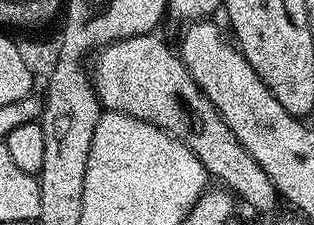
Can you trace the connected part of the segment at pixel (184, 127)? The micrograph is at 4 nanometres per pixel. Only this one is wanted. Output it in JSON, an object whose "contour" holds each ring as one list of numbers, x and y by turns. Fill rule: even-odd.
{"contour":[[146,33,137,35,133,39,121,39,117,43,98,50,94,54,93,60,95,60,95,66,90,66,89,81,95,94,99,96,99,104,104,110,141,119,145,123,165,131,169,136,177,138,181,143,185,143,185,147,189,147,189,151,193,151,193,155,197,155,197,159,201,159,207,174,214,180,216,177,219,180,216,182,226,186,242,204,244,201,245,204,252,205,255,209,274,207,275,201,277,202,277,194,269,175,265,175,265,171,259,166,257,159,253,159,253,155,249,155,249,151,245,151,245,147,239,145,237,135,233,135,233,131,229,131,225,119,216,111,215,105,209,103,209,99,199,90,182,59,179,58,178,52,172,46,170,49,159,38,159,35]]}

